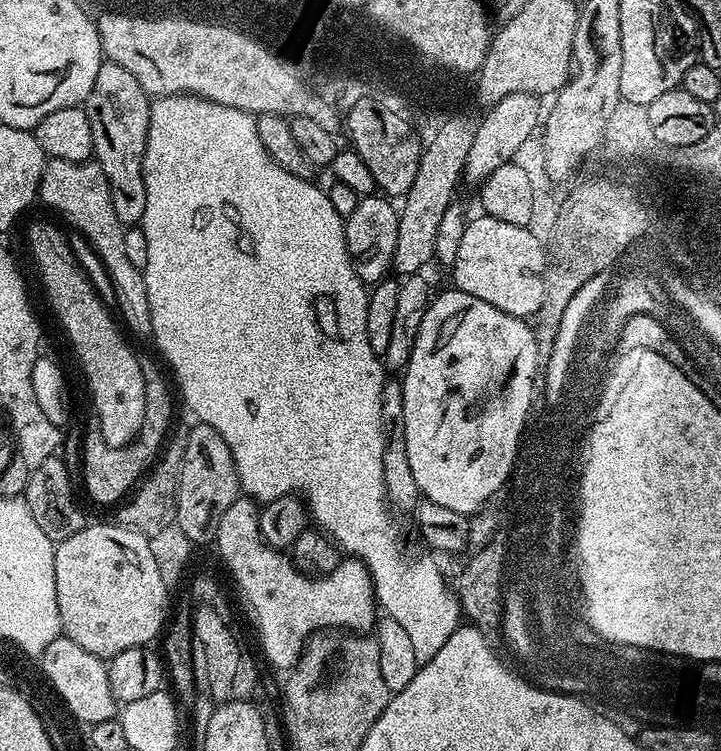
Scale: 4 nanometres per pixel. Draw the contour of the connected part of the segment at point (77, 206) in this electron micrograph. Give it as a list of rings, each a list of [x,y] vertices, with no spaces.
[[[62,158],[45,159],[38,200],[41,205],[44,203],[46,207],[53,208],[58,215],[65,216],[73,224],[72,228],[83,236],[96,252],[113,284],[113,292],[116,295],[114,308],[118,316],[120,311],[119,319],[122,324],[124,319],[123,327],[136,336],[151,337],[152,319],[144,273],[141,268],[134,266],[134,262],[130,262],[130,257],[126,255],[126,226],[118,222],[118,214],[114,214],[110,186],[99,164],[92,160],[66,162]]]

